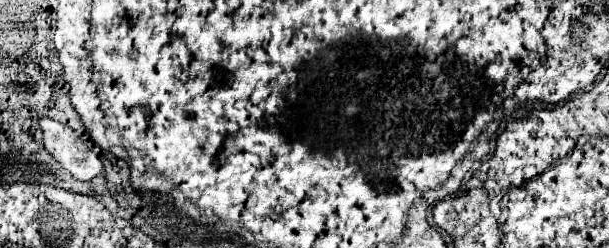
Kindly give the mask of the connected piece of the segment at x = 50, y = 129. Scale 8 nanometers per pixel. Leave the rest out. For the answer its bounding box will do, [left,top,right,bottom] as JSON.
[39,117,103,181]

